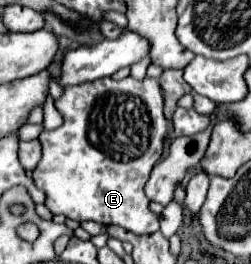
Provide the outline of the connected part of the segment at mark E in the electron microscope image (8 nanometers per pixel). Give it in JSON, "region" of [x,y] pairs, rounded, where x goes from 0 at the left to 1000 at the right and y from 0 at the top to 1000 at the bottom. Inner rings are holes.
{"region":[[[506,288],[490,303],[378,303],[371,318],[315,318],[259,333],[251,364],[219,386],[219,409],[251,439],[251,470],[219,492],[163,500],[155,530],[171,545],[171,591],[131,644],[131,682],[187,742],[179,780],[211,811],[259,811],[283,833],[331,841],[371,833],[394,848],[490,856],[530,886],[610,886],[633,871],[633,818],[594,795],[594,758],[570,727],[594,682],[602,636],[641,598],[665,455],[649,439],[649,364],[641,326],[618,295],[538,303]]]}

